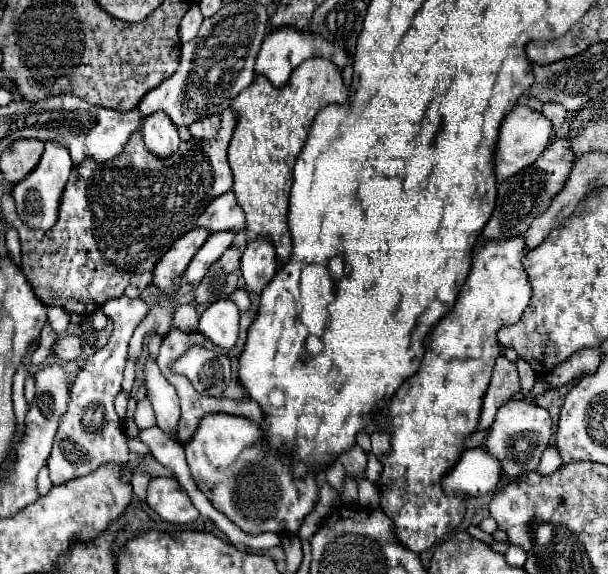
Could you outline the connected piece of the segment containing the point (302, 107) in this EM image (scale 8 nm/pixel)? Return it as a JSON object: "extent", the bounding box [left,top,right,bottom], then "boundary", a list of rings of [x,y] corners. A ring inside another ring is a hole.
{"extent":[228,58,348,262],"boundary":[[[314,58],[314,60],[302,62],[292,72],[290,82],[282,88],[274,88],[270,84],[270,80],[266,80],[264,76],[256,76],[254,84],[250,84],[250,88],[244,88],[244,92],[238,94],[230,104],[230,108],[236,112],[236,128],[234,128],[230,146],[228,146],[228,160],[230,160],[232,174],[234,174],[232,190],[238,196],[238,204],[246,212],[248,242],[254,240],[254,236],[270,236],[272,244],[276,248],[276,254],[282,262],[286,262],[292,252],[292,238],[290,238],[290,230],[288,230],[288,196],[290,196],[290,188],[292,188],[292,170],[294,170],[296,156],[304,146],[308,128],[310,128],[316,112],[332,102],[342,104],[346,100],[348,100],[348,86],[342,80],[340,68],[330,60]]]}

